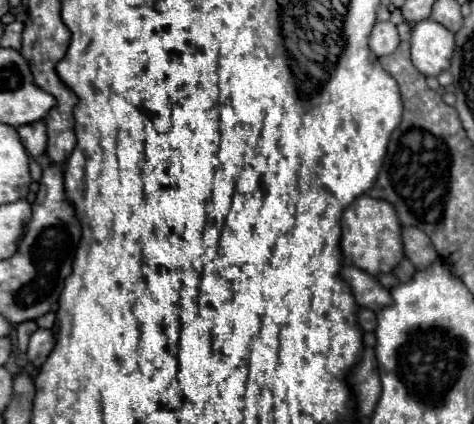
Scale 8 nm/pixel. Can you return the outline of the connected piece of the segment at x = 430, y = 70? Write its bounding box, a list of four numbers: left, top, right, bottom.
[411,20,455,76]

